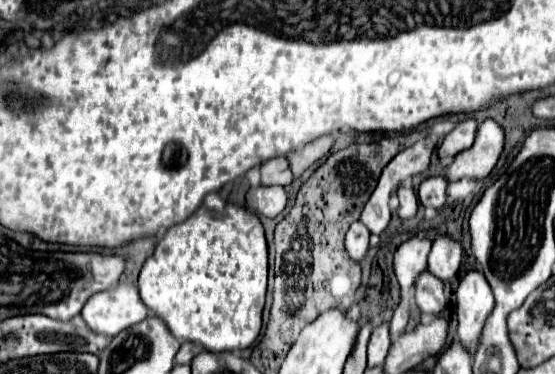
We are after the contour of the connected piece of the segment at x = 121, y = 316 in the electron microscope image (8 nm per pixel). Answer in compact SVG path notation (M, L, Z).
M124 283L92 295L80 315L92 331L116 337L120 331L144 321L148 309L144 307L136 285Z

